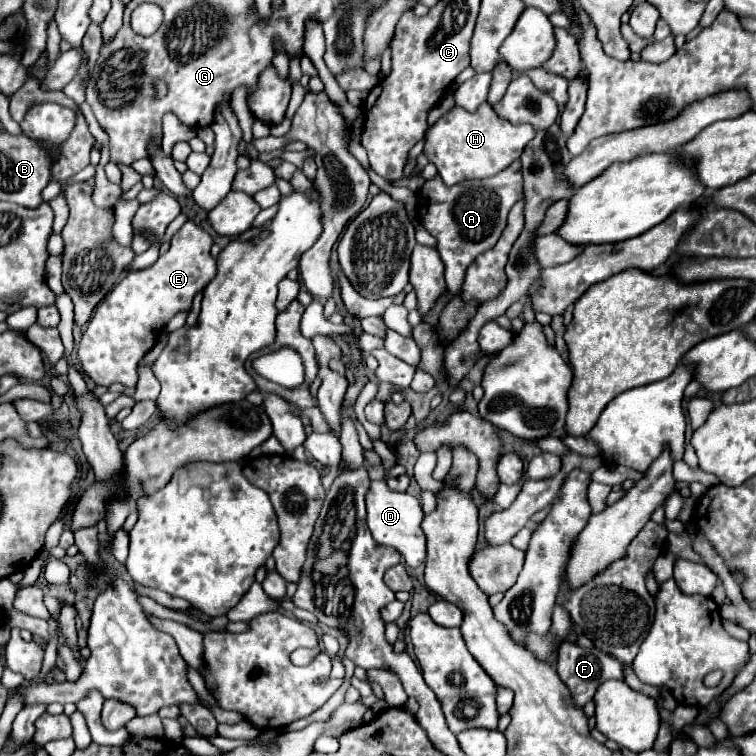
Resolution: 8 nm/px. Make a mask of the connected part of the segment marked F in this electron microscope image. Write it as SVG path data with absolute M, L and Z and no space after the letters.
M563 640L559 644L557 674L567 684L567 688L571 690L571 696L573 696L575 704L583 706L585 702L589 702L595 696L597 688L605 680L625 680L625 664L619 662L617 658L613 658L613 656L597 650L597 648L581 648L581 646L575 646L573 642Z

